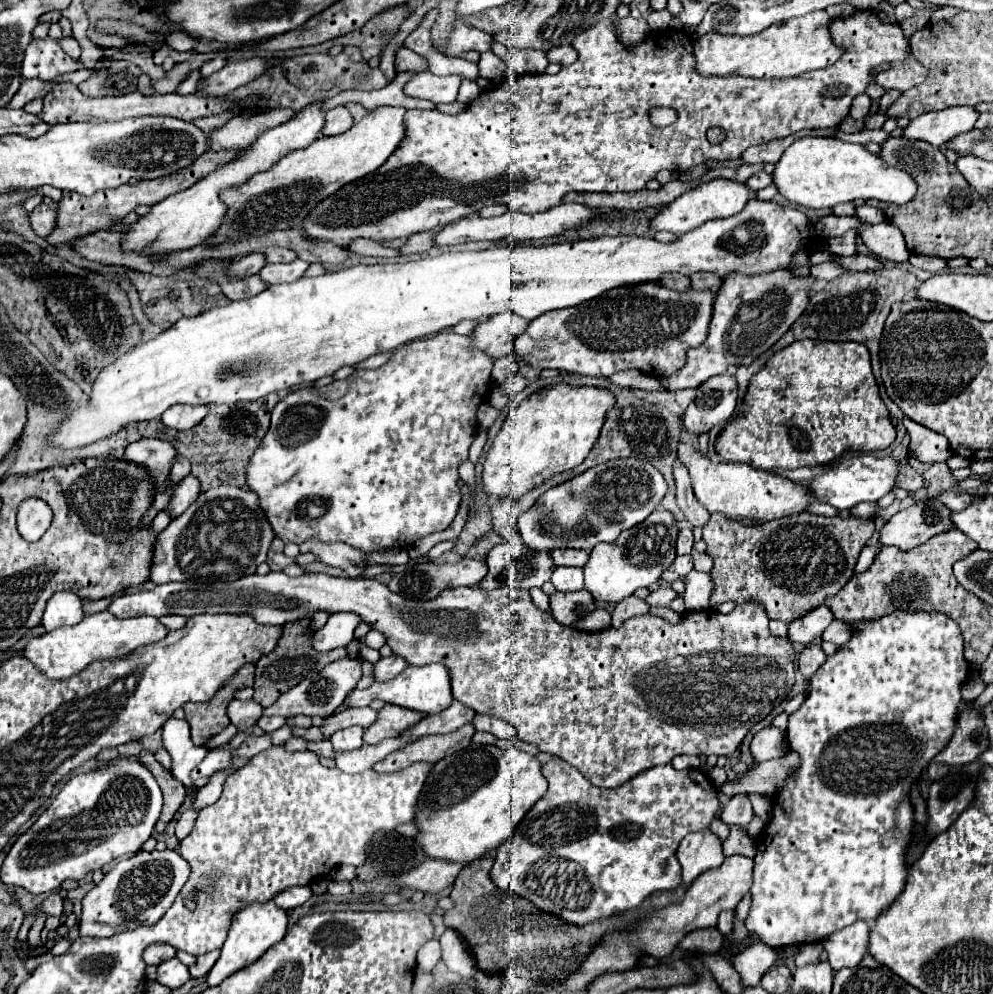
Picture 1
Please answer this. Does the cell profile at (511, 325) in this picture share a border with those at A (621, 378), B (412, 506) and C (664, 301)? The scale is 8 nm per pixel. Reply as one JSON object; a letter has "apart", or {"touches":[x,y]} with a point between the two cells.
{"A":"apart","B":{"touches":[480,349]},"C":{"touches":[519,334]}}

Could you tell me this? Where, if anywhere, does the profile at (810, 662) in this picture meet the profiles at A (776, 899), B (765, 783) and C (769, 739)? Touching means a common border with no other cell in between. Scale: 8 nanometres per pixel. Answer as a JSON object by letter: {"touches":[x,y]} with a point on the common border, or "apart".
{"A":{"touches":[819,668]},"B":"apart","C":"apart"}

